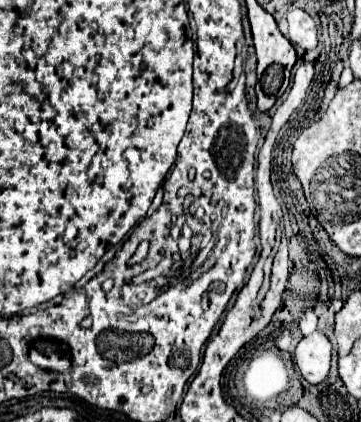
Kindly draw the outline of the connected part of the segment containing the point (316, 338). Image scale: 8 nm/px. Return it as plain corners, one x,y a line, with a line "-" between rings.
314,331
296,345
294,361
300,369
300,375
310,385
318,385
328,377
330,355
332,355
330,341
326,339
324,333

